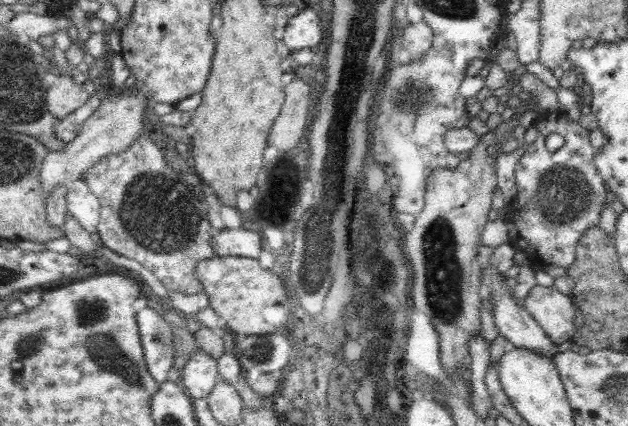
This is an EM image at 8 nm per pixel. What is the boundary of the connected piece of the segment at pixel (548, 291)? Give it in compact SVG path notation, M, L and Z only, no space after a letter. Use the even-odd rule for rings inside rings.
M533 286L522 303L555 344L571 340L576 334L574 303L554 286Z

